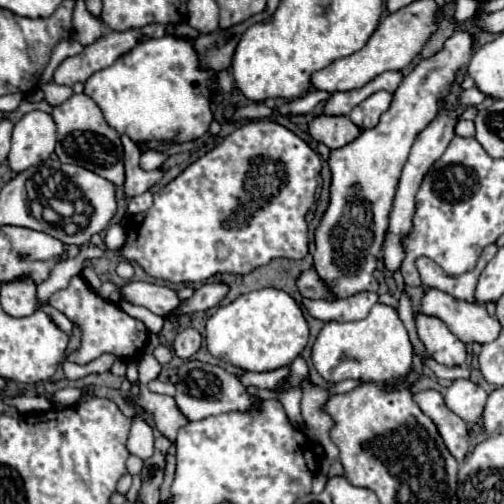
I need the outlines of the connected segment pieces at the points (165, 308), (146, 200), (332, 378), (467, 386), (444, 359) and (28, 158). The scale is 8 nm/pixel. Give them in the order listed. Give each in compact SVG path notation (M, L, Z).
M127 282L119 288L119 294L121 294L121 300L127 300L135 306L145 306L147 310L163 318L169 316L169 310L181 304L181 300L171 288L151 284L151 282Z
M143 192L143 194L139 194L137 198L129 200L129 204L127 204L127 212L129 212L129 214L145 212L145 210L149 210L151 204L153 204L153 194L151 194L151 192Z
M377 302L363 320L327 322L313 344L313 364L329 382L341 382L347 378L363 382L387 382L401 378L411 370L413 346L403 322L397 316L397 310Z
M455 380L445 394L447 408L467 424L475 424L481 420L485 400L487 392L471 380Z
M425 314L417 316L417 334L425 344L427 352L445 366L461 366L467 358L465 344L441 322Z
M33 110L23 114L13 126L9 166L15 172L41 164L53 154L55 148L55 122L51 114Z

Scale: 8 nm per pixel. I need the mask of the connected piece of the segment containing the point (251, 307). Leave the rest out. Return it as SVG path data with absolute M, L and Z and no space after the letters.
M263 288L239 296L217 312L207 322L205 342L207 350L237 368L249 372L269 372L281 366L289 366L307 346L309 326L295 300L275 288Z

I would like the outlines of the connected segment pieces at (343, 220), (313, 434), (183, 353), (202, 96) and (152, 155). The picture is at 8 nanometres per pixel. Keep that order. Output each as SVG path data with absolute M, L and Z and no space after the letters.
M455 30L439 54L421 60L419 66L403 78L393 94L389 110L381 116L375 128L363 130L353 142L349 142L349 146L331 152L329 206L315 228L313 270L337 300L359 292L377 292L379 284L373 278L373 272L389 228L389 210L401 176L401 166L409 156L413 138L417 138L417 134L437 116L437 110L441 110L449 84L455 80L455 74L463 70L465 62L469 62L473 44L473 34Z
M303 380L301 390L303 390L301 412L303 412L303 420L305 420L305 434L309 438L321 442L326 460L330 462L338 460L339 449L329 436L333 422L323 412L323 404L325 404L325 398L329 398L329 392L325 388L315 386L311 380Z
M187 328L175 338L175 352L179 358L187 358L195 354L201 346L201 334L195 328Z
M177 36L147 38L137 42L135 48L131 48L127 54L117 58L113 66L93 74L85 82L85 94L97 102L109 126L113 126L119 134L127 134L137 144L143 144L147 140L191 142L203 136L213 120L213 114L209 110L213 98L213 86L209 74L197 72L197 54L193 54L191 42Z
M147 150L141 154L141 168L143 170L157 170L163 166L163 162L169 156L165 152L157 152L157 150Z

